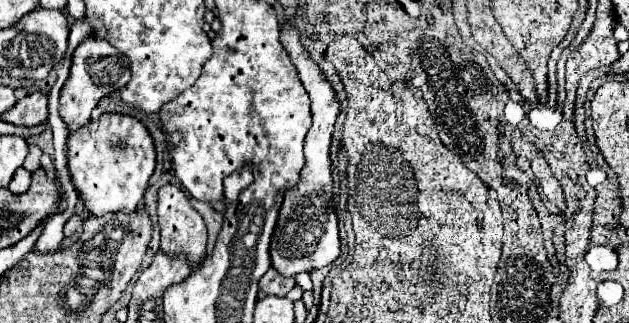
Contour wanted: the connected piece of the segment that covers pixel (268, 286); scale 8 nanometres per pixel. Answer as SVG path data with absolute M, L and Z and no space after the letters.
M270 268L258 282L258 300L262 300L268 294L278 294L278 296L286 296L292 288L296 286L294 278L282 276L278 274L274 268Z

